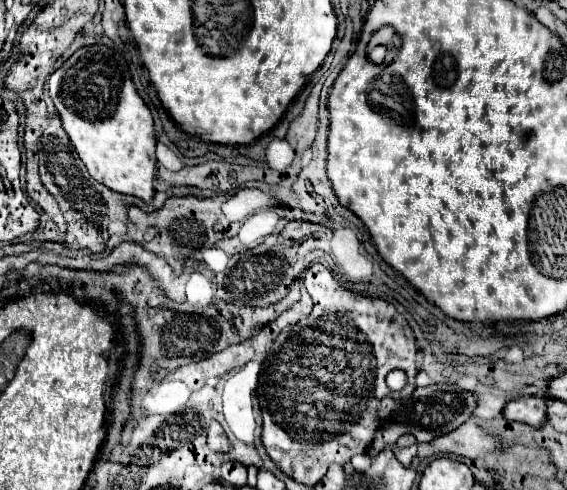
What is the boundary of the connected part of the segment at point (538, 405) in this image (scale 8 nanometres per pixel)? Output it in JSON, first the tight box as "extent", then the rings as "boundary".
{"extent":[503,397,545,427],"boundary":[[[519,397],[505,405],[503,409],[505,419],[521,421],[533,427],[541,427],[545,421],[545,399],[541,397]]]}

